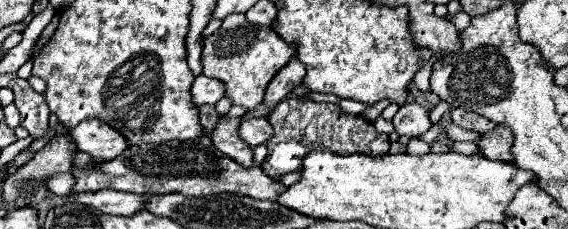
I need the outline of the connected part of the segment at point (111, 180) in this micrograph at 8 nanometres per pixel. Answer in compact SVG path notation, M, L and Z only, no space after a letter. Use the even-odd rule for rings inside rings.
M199 136L193 144L181 144L179 140L171 140L169 144L137 144L129 146L129 150L115 160L97 164L97 170L85 172L75 170L77 184L73 192L95 192L103 188L133 192L133 194L167 194L179 192L183 196L209 196L209 194L241 194L251 196L255 200L277 200L281 192L287 188L281 182L269 178L259 166L257 168L243 168L229 156L221 154L213 146L209 136Z

